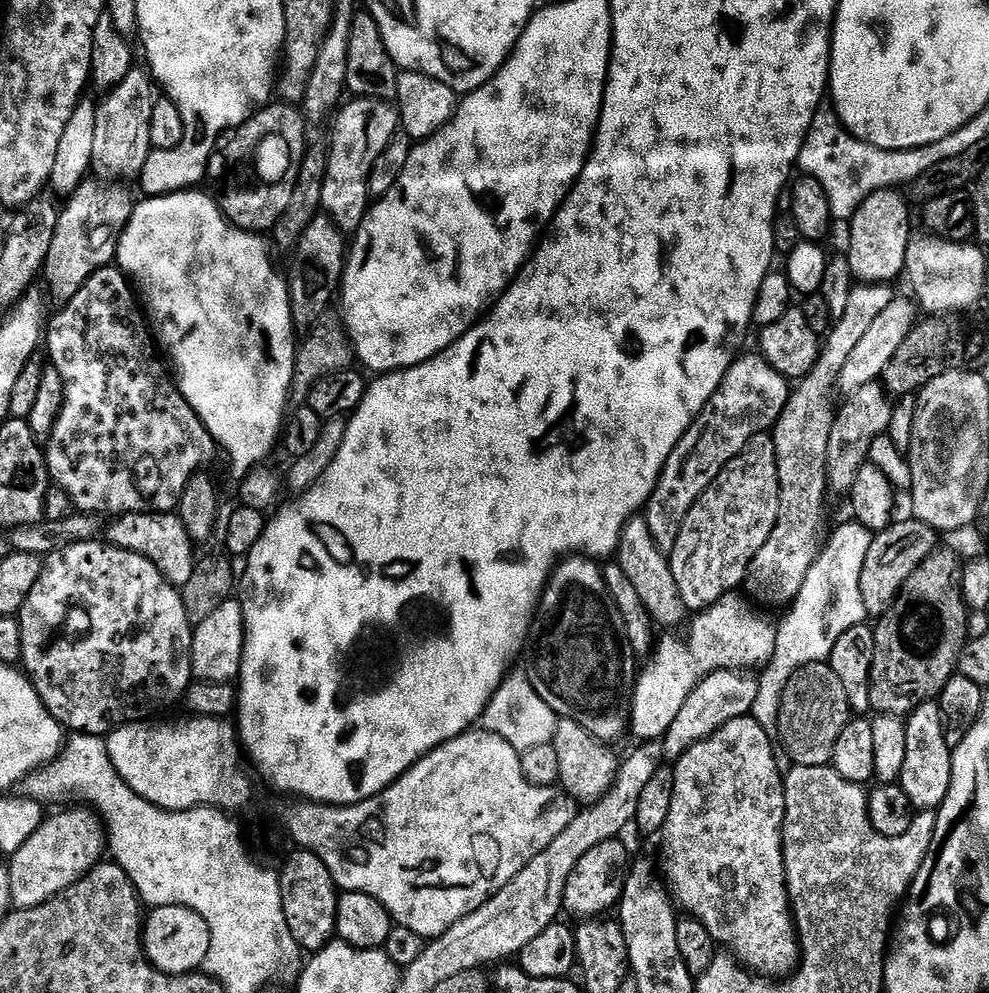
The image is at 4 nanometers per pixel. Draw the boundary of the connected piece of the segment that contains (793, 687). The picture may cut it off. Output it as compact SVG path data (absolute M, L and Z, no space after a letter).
M831 663L808 664L799 668L780 696L779 747L788 751L793 765L801 768L826 768L833 763L838 740L850 723L852 702L842 678Z

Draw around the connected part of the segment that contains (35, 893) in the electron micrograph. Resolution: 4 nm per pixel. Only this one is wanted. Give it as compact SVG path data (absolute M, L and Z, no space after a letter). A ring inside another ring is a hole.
M91 807L68 814L49 815L29 840L10 856L7 865L12 902L17 909L36 908L65 892L101 863L106 842L106 826Z

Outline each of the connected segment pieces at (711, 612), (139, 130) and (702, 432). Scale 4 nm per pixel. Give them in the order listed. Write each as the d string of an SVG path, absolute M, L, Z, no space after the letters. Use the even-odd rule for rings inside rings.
M740 594L726 595L711 608L701 611L697 615L700 617L692 624L692 633L688 636L688 644L676 636L662 637L660 645L658 645L658 640L655 645L656 653L653 654L652 661L645 668L643 665L642 671L637 675L636 691L632 694L630 732L631 735L637 736L637 741L659 741L674 722L674 718L678 718L678 710L682 710L682 702L686 702L686 698L697 684L709 673L717 670L756 670L752 668L758 667L757 669L759 669L771 661L772 655L778 647L776 642L777 625L771 624L766 617L759 616L755 612L757 609L743 595L741 596Z
M133 67L132 71L126 74L126 78L122 78L120 85L103 97L104 102L100 102L96 109L92 162L108 176L139 177L141 170L144 169L144 163L148 161L148 153L154 148L154 143L152 144L154 80L143 67L141 68Z
M744 354L733 360L710 402L706 402L678 446L674 446L646 505L650 534L654 534L654 542L665 554L671 553L674 542L678 542L686 514L690 514L694 502L698 502L700 495L714 483L718 474L722 474L731 460L748 449L753 438L775 429L788 404L788 384L789 377L783 376L759 354Z

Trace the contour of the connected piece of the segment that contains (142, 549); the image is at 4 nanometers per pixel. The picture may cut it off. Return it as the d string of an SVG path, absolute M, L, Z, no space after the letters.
M128 512L117 515L112 521L113 524L109 523L106 528L107 543L150 558L150 562L158 566L171 584L183 586L190 582L196 572L198 555L194 550L194 541L179 515L172 512Z

